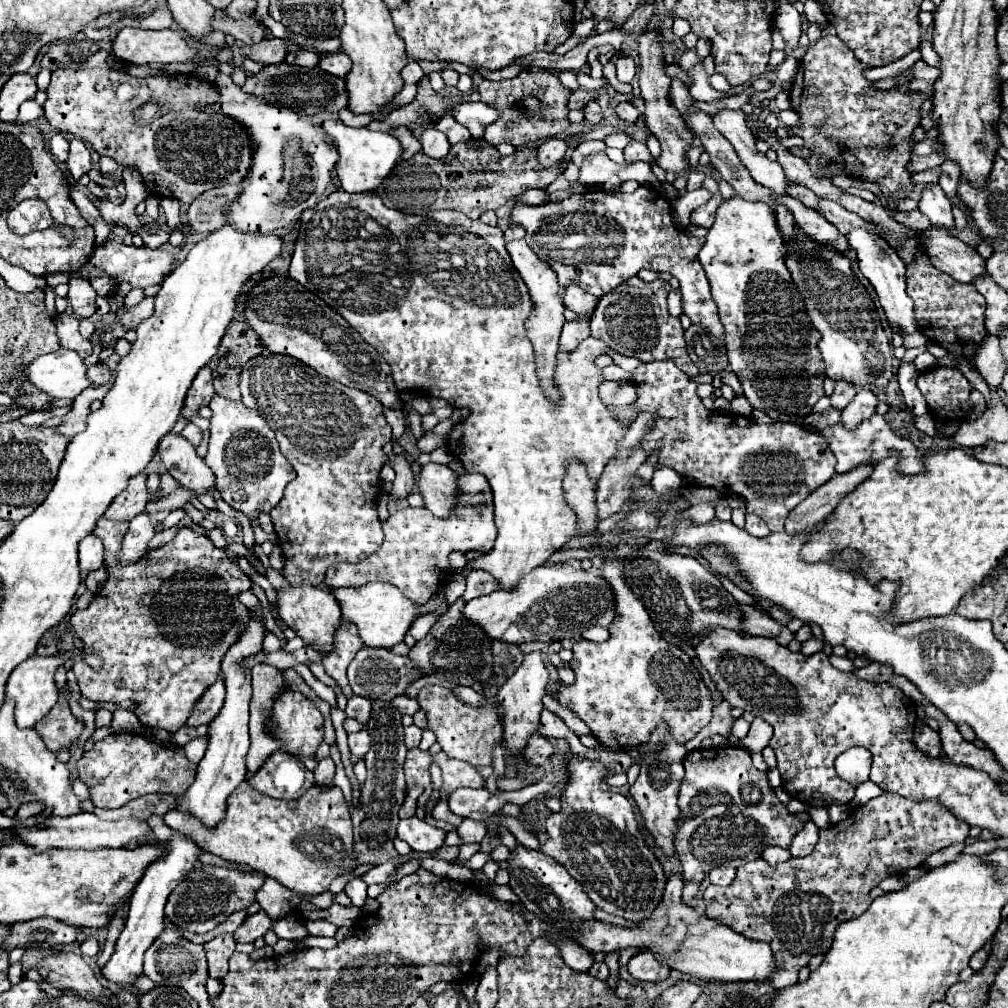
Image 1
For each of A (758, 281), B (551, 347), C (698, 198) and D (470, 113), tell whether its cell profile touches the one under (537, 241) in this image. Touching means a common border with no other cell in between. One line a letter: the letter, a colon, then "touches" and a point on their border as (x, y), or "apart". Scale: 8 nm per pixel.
A: touches (710, 290)
B: touches (542, 260)
C: touches (673, 217)
D: apart

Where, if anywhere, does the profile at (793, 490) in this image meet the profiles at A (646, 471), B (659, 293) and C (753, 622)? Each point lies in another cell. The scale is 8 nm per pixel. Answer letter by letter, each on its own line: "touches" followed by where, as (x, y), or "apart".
A: touches (658, 455)
B: touches (673, 362)
C: apart

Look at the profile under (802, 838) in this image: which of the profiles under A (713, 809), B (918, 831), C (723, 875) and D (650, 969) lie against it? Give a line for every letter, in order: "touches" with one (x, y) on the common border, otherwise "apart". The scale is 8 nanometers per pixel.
A: touches (792, 839)
B: touches (813, 847)
C: apart
D: apart

